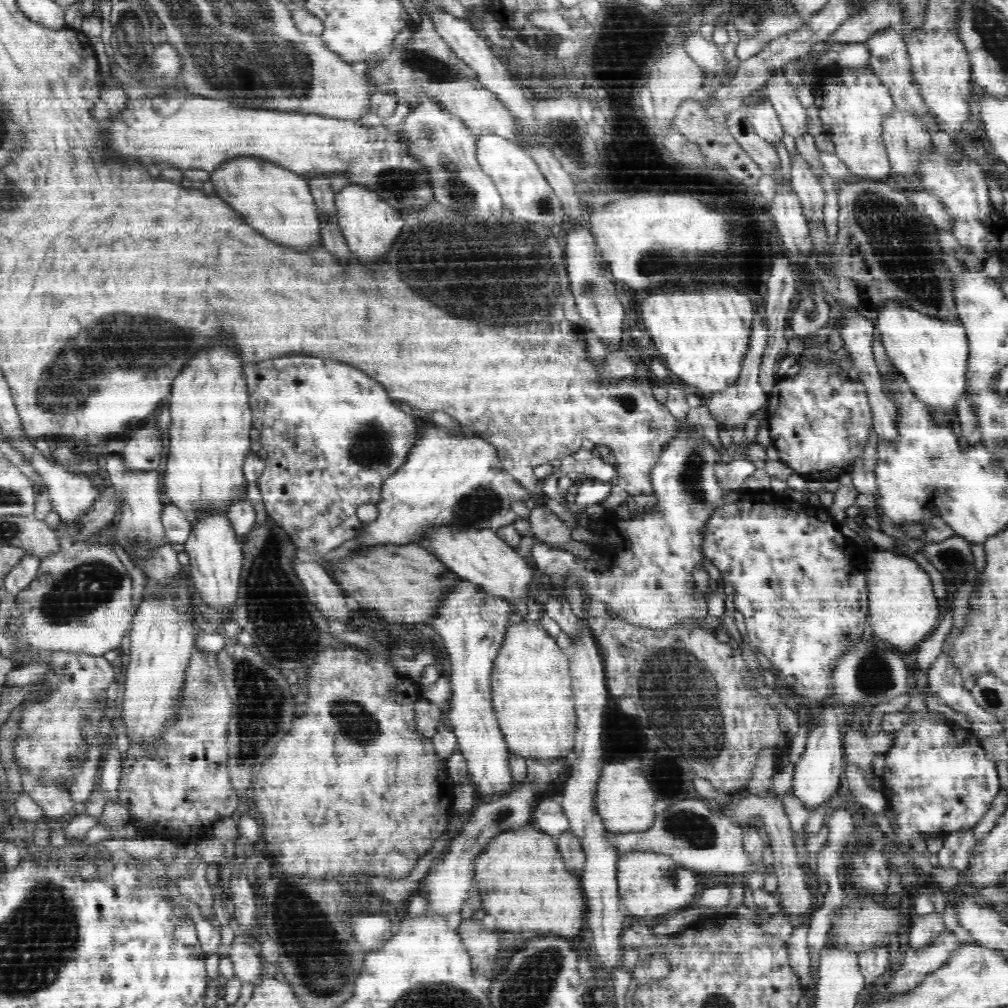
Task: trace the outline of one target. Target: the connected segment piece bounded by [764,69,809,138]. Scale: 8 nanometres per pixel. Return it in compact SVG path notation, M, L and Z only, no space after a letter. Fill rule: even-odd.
M771 70L771 77L764 86L767 88L769 102L778 114L784 132L794 138L809 134L806 108L799 102L802 95L788 83L782 70Z

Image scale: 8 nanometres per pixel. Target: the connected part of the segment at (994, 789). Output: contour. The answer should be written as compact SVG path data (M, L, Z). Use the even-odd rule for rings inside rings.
M911 712L911 717L899 730L895 730L890 750L881 756L884 773L880 776L883 783L882 793L889 808L898 814L898 838L910 848L908 842L914 836L922 838L946 838L950 833L972 829L993 805L994 797L1001 790L1000 780L994 761L986 757L979 739L968 729L960 727L942 713Z

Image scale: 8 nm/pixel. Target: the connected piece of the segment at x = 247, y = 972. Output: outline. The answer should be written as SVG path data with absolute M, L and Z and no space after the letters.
M240 937L233 940L230 958L235 970L235 976L242 982L252 982L255 986L262 984L265 975L262 971L262 962L254 954L254 949L246 945Z

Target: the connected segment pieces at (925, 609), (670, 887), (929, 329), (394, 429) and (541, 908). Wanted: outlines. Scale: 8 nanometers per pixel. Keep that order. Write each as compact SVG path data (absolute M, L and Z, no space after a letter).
M866 553L864 572L868 576L870 626L879 642L890 642L900 648L900 652L910 651L932 634L940 620L938 599L934 596L931 578L918 562L906 555Z
M627 851L626 854L619 855L617 868L620 906L624 906L626 914L630 916L640 916L653 922L654 916L658 914L666 914L692 904L698 892L696 874L690 872L689 868L680 868L680 863L664 852Z
M886 302L886 306L878 314L878 324L876 324L875 329L882 336L881 342L895 370L902 375L906 384L910 385L914 396L918 397L918 400L925 404L925 408L931 412L931 418L939 420L942 416L946 416L950 420L954 404L959 402L962 393L966 392L969 342L965 328L959 318L956 318L956 320L934 318L934 322L930 322L930 318L929 315L906 308L906 305Z
M286 355L285 357L275 358L272 360L263 360L260 362L245 361L244 365L242 366L242 376L243 382L246 384L247 400L250 401L253 428L258 429L261 446L266 450L266 454L268 454L267 458L265 459L265 469L263 470L261 476L256 480L262 495L263 503L265 504L266 511L268 512L268 516L271 516L272 519L274 519L274 522L280 525L280 527L286 531L286 535L290 537L290 541L294 543L294 547L296 547L296 549L300 548L304 550L304 552L318 554L318 556L326 558L326 554L328 554L330 550L338 551L342 547L342 542L350 541L359 534L360 528L362 528L362 522L357 516L358 506L362 506L362 504L374 504L379 501L379 495L381 494L381 488L384 480L386 480L386 478L388 478L391 474L394 474L406 462L407 456L410 454L410 450L412 450L413 446L417 444L419 440L420 424L416 424L416 420L414 420L416 417L414 417L412 414L408 416L408 414L400 410L401 403L397 401L392 402L392 400L390 400L390 396L386 394L386 389L382 388L378 381L375 381L372 377L369 377L366 373L362 372L362 370L354 370L352 366L346 366L346 364L342 364L342 362L334 362L332 359L314 358L314 355Z
M529 824L510 829L489 842L478 858L478 878L474 886L480 892L482 908L496 918L500 930L540 930L556 936L576 936L584 924L584 894L580 878L564 868L556 850L556 837Z

